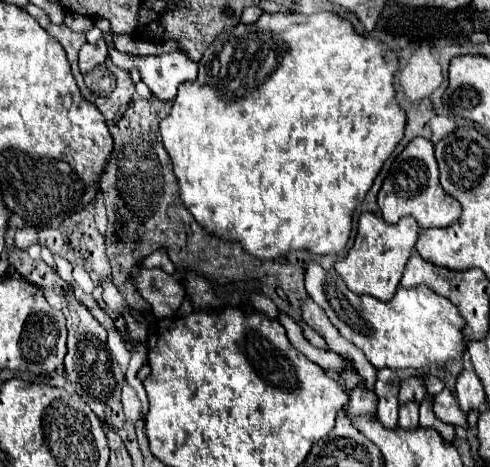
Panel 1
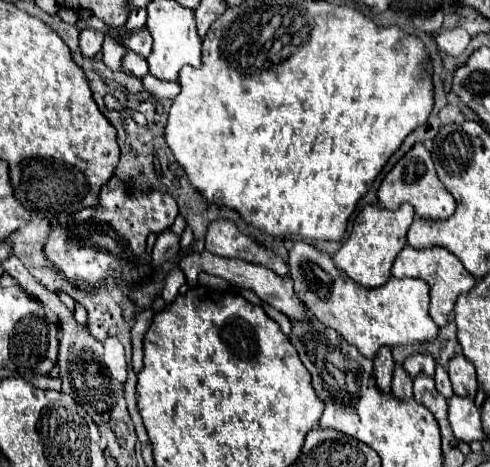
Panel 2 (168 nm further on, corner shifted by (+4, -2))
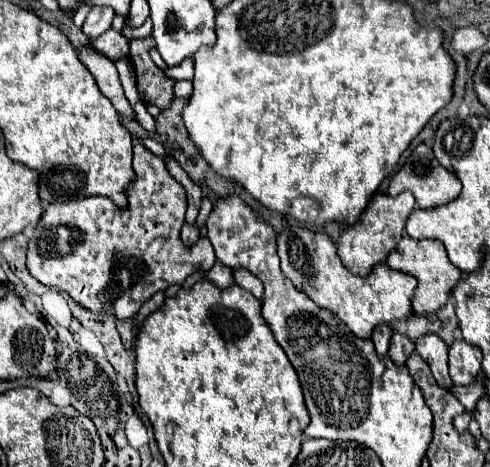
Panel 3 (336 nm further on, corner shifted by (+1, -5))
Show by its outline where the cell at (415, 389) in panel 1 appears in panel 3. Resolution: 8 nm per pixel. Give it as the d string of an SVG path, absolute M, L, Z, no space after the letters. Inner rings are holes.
M425 335L415 341L415 351L433 371L433 377L441 387L451 387L451 377L447 369L447 345L437 335Z

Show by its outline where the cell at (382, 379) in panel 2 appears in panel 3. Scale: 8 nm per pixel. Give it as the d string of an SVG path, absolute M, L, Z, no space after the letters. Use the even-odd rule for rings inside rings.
M381 325L381 327L375 329L375 333L373 333L371 339L373 339L373 343L375 343L377 355L387 357L387 353L389 353L389 343L391 343L391 335L393 335L393 329L391 329L389 325Z

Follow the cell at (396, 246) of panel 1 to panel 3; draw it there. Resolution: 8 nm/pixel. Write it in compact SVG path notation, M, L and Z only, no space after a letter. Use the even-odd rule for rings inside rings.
M405 191L397 197L389 197L389 195L375 195L371 199L371 203L365 207L365 211L361 213L359 221L351 227L345 227L345 231L339 237L337 249L339 249L339 257L343 261L343 265L353 273L353 275L369 275L371 269L377 263L385 263L389 253L397 247L397 243L403 237L403 229L405 223L411 215L411 211L415 209L415 197Z

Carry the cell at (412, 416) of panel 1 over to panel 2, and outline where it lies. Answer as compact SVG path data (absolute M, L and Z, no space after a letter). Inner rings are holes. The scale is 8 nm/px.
M396 364L394 368L394 376L392 376L392 392L398 396L398 398L412 398L412 378L408 378L410 374L400 366Z

